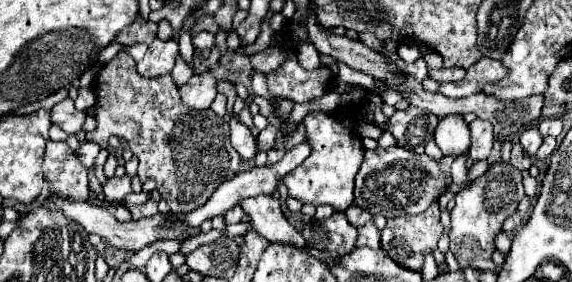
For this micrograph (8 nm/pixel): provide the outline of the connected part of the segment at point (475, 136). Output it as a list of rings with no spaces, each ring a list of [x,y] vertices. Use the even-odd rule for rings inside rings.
[[[473,120],[469,124],[469,130],[471,130],[471,146],[469,146],[467,156],[471,160],[485,160],[495,142],[493,126],[489,126],[489,122],[485,120]]]

